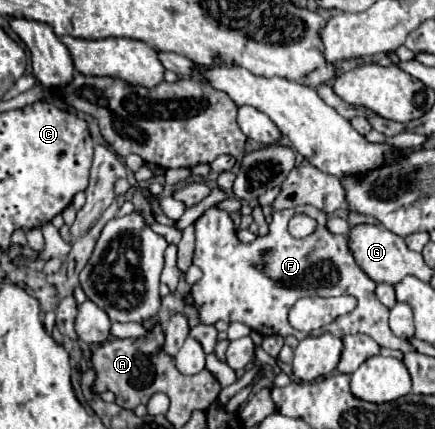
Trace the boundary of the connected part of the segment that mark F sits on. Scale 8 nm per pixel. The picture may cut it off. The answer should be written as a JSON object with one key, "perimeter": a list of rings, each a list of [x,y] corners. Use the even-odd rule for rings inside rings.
{"perimeter":[[[310,206],[274,212],[269,234],[257,236],[252,243],[246,245],[236,238],[234,224],[226,212],[218,208],[206,210],[196,220],[194,252],[194,264],[204,272],[204,276],[192,286],[192,298],[194,306],[200,312],[200,322],[242,322],[262,336],[280,334],[296,336],[298,340],[302,340],[306,334],[294,330],[288,324],[288,310],[298,298],[352,294],[358,300],[356,310],[330,324],[328,332],[340,338],[346,334],[362,332],[372,336],[382,348],[400,350],[404,354],[416,352],[410,340],[392,334],[388,326],[388,308],[374,294],[376,282],[358,268],[348,242],[348,236],[332,234],[326,228],[326,214],[322,210]],[[298,212],[310,214],[318,222],[316,230],[306,238],[294,238],[288,231],[289,221]]]}

